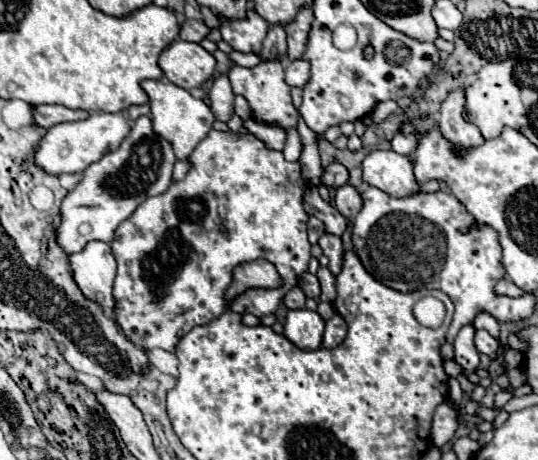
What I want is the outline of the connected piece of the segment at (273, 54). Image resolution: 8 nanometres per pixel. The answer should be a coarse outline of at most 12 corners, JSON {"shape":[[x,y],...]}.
{"shape":[[270,25],[264,49],[266,59],[286,57],[284,25]]}

